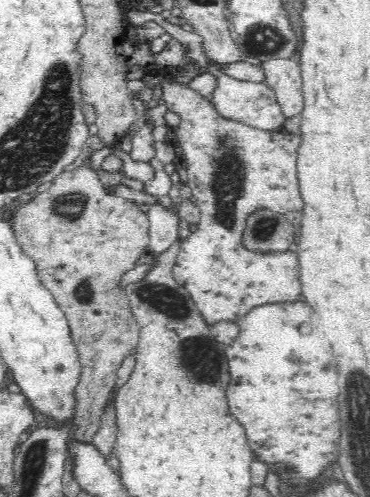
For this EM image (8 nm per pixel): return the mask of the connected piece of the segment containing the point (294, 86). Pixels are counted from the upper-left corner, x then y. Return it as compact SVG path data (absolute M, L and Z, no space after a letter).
M262 58L263 82L275 92L275 97L286 118L297 116L302 108L301 78L297 59Z

